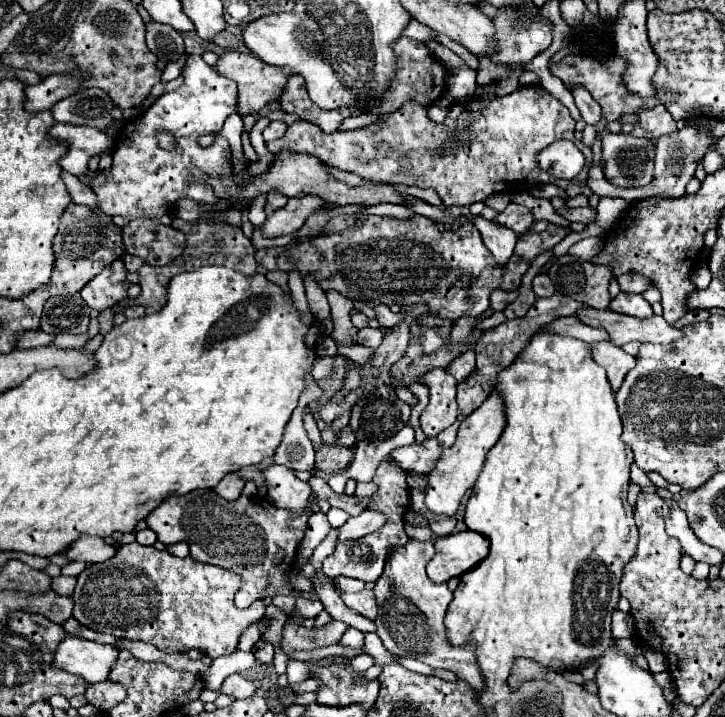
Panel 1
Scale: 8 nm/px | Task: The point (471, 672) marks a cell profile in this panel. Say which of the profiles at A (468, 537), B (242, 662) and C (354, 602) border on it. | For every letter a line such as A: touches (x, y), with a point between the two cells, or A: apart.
A: touches (426, 564)
B: apart
C: touches (376, 604)

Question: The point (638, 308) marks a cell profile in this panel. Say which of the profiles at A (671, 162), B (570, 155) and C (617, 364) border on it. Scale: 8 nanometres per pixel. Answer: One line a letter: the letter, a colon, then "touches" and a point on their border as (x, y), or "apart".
A: apart
B: apart
C: apart

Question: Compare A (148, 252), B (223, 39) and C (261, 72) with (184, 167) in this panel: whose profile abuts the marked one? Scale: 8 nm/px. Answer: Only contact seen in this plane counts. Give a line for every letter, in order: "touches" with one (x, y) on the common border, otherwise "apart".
A: touches (142, 217)
B: apart
C: touches (232, 81)

